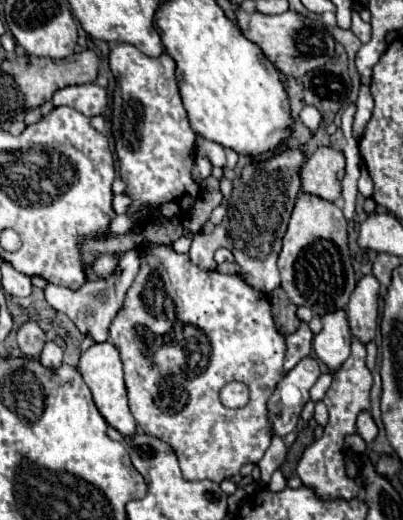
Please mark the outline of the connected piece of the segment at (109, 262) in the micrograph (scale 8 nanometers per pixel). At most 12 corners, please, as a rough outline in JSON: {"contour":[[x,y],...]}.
{"contour":[[102,253],[92,263],[100,279],[118,267],[116,253]]}

